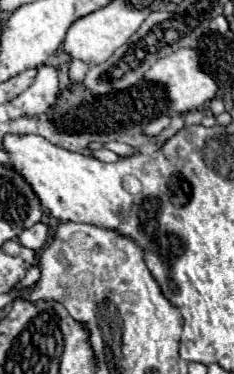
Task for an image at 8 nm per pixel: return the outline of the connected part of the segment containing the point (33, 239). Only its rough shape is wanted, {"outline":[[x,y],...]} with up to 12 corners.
{"outline":[[38,222],[26,228],[18,242],[40,250],[48,238],[48,226]]}

